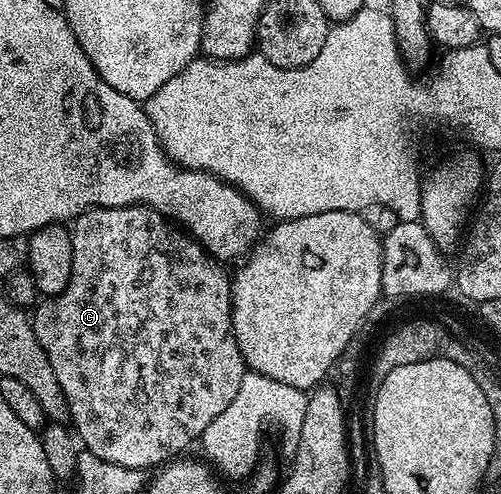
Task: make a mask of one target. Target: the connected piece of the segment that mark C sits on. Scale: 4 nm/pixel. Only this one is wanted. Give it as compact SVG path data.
M147 205L93 208L76 217L71 229L74 252L69 284L61 294L46 297L36 305L32 315L34 333L37 334L37 340L45 350L46 357L49 358L61 390L65 392L68 419L82 447L113 465L141 470L160 467L169 459L184 453L181 451L200 439L207 425L231 403L247 371L240 347L237 346L231 330L230 275L191 236Z

